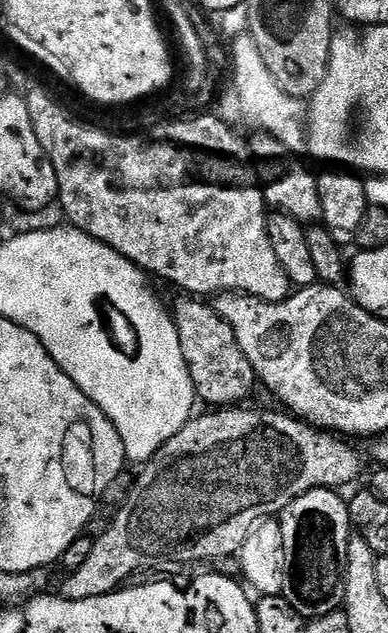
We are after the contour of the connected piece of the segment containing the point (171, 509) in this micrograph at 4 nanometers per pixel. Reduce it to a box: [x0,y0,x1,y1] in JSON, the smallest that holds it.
[60,406,362,600]

